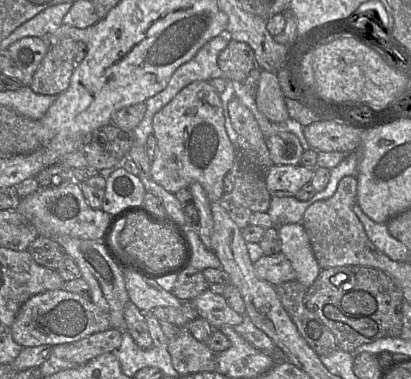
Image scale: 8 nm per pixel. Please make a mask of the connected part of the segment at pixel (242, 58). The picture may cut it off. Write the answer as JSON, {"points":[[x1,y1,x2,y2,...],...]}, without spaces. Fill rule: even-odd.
{"points":[[231,40,218,56,218,66,225,73,225,79,244,82,249,73,257,67,253,49,244,42]]}

